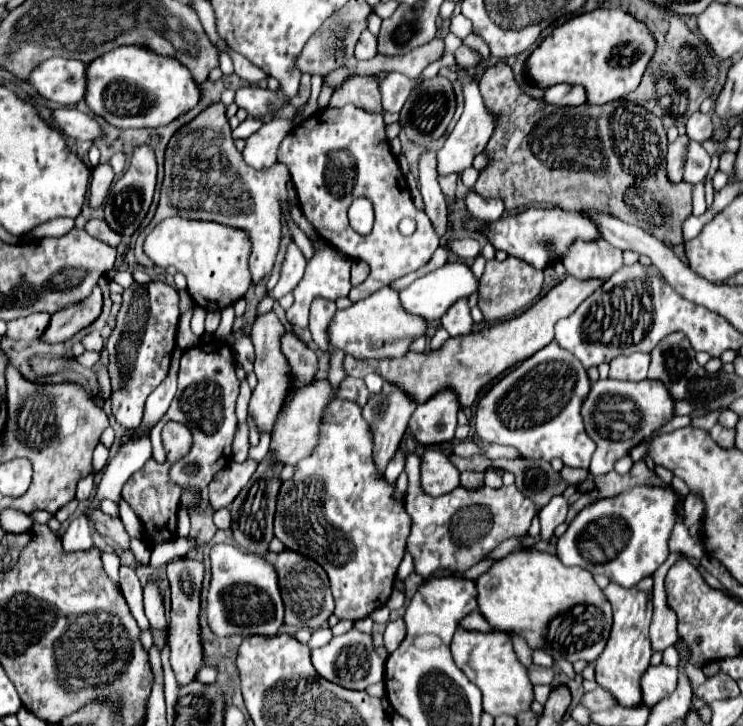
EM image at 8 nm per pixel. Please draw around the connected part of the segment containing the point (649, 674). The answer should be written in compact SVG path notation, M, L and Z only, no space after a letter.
M665 663L655 667L651 665L641 675L641 697L643 703L649 707L671 695L675 687L677 687L677 667L669 667Z

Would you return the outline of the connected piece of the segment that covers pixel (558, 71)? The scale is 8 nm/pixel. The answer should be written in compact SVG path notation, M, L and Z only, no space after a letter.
M595 9L557 27L527 59L527 73L539 87L579 83L587 89L587 103L605 105L633 93L655 55L657 41L649 27L621 9Z

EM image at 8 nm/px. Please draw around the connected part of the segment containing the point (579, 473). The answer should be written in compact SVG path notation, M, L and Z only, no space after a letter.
M563 467L561 469L561 479L567 483L567 485L583 485L589 477L589 471L587 469L573 469L573 467Z

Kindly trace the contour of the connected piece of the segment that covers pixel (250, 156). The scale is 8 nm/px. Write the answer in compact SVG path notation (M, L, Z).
M279 117L267 121L257 133L247 139L247 145L243 149L245 163L251 163L253 169L267 169L277 163L277 149L291 129L291 121Z

